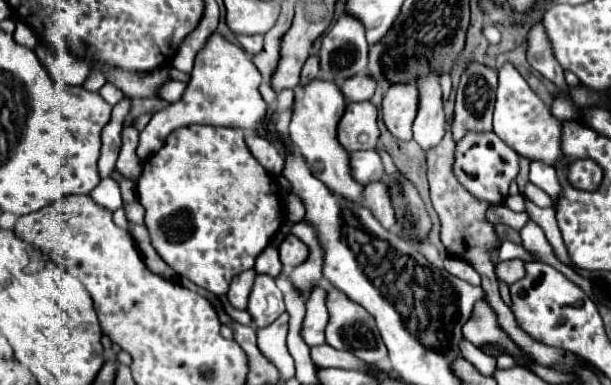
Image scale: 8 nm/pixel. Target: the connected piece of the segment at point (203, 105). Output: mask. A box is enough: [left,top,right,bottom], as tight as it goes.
[137,32,269,160]

